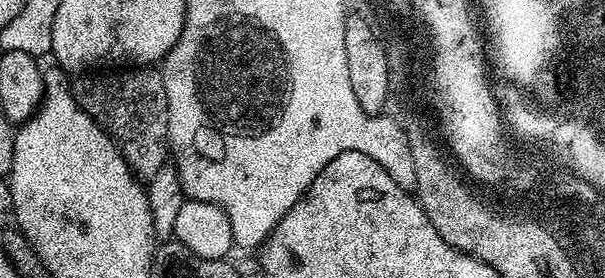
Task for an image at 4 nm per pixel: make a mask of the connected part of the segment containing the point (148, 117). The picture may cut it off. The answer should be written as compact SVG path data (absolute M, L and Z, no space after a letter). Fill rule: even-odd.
M130 66L125 70L78 74L73 77L72 87L76 102L111 136L139 180L148 182L156 170L167 167L168 94L157 67Z

